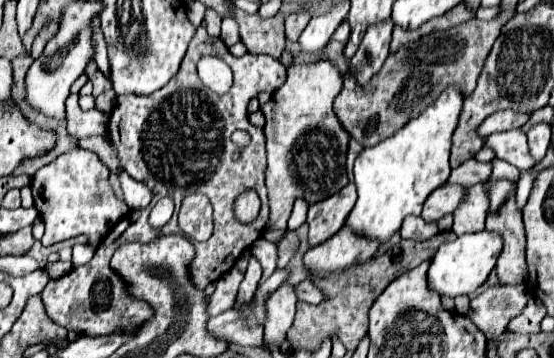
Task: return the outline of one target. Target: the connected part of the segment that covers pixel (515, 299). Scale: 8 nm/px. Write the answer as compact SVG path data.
M491 287L471 301L469 319L489 339L507 329L509 319L521 313L529 297L527 287Z

